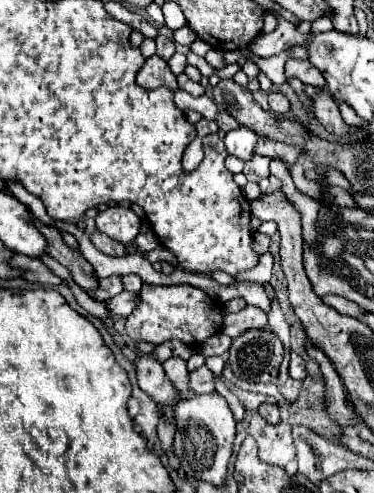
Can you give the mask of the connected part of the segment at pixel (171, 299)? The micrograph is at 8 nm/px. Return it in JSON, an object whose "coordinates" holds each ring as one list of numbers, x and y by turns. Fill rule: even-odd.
{"coordinates":[[144,282,139,292,138,307,126,319,126,335,132,341,148,341,148,343,164,343,168,339,180,339,188,347,200,347,208,337,216,335,222,327,222,305,220,302,208,297,204,291,192,285,154,285]]}

